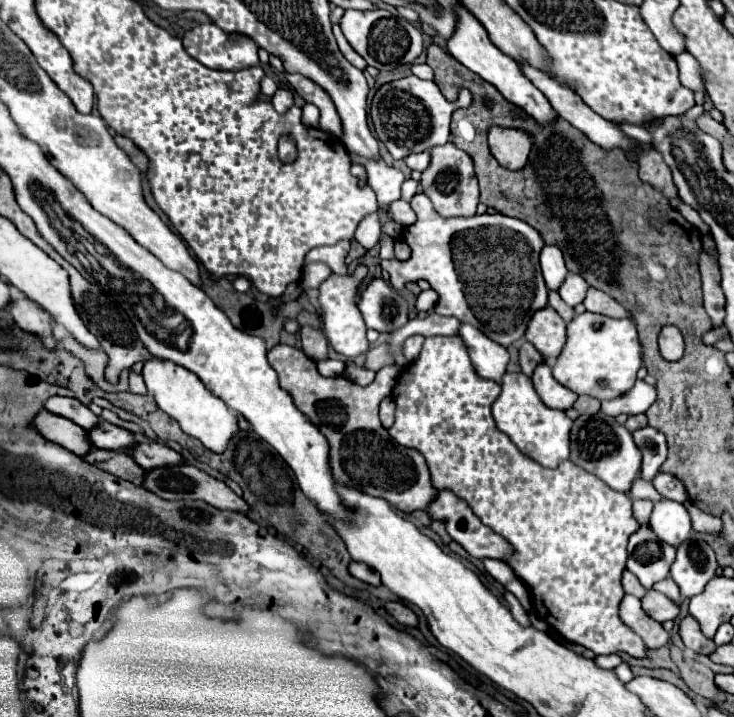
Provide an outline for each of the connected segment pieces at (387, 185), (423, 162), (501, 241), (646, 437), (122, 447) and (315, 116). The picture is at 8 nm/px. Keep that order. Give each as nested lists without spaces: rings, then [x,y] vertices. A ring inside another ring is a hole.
[[[350,153],[350,161],[360,163],[366,169],[368,185],[374,189],[382,207],[388,207],[392,201],[400,199],[400,185],[404,181],[402,171],[386,165],[382,157],[380,161],[364,161],[364,157],[356,157],[356,153]]]
[[[424,151],[424,153],[412,153],[412,155],[408,155],[404,161],[406,161],[406,165],[408,165],[410,169],[424,171],[424,169],[428,167],[428,163],[430,163],[430,153],[428,153],[428,151]]]
[[[424,193],[414,195],[412,209],[418,219],[414,225],[402,229],[402,239],[410,245],[412,257],[408,261],[382,261],[382,269],[390,273],[394,289],[400,291],[408,281],[426,279],[438,293],[438,303],[434,307],[438,315],[452,315],[476,329],[482,327],[480,331],[484,331],[484,335],[504,347],[518,343],[524,337],[532,313],[548,303],[548,287],[544,285],[538,265],[538,255],[544,247],[540,233],[528,223],[502,213],[444,219],[434,211]],[[454,247],[458,247],[458,251],[466,249],[468,285],[460,275],[460,267],[456,269],[452,255]],[[466,289],[470,289],[470,307],[466,301]]]
[[[654,427],[636,429],[632,435],[634,435],[634,443],[638,445],[644,457],[640,477],[650,481],[658,473],[660,465],[666,461],[666,437]]]
[[[100,421],[92,431],[88,431],[88,437],[90,437],[92,445],[100,447],[100,449],[126,451],[126,449],[132,449],[132,445],[136,445],[134,433],[130,433],[128,429],[116,427],[108,421]]]
[[[306,103],[306,105],[302,107],[302,121],[304,121],[304,125],[308,125],[308,127],[318,127],[320,113],[318,113],[316,105],[312,105],[312,103]]]

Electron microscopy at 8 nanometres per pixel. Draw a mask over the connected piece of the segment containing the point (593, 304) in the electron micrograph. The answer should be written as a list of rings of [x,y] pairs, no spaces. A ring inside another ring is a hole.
[[[594,287],[588,289],[584,307],[586,307],[586,311],[608,315],[608,317],[630,317],[630,313],[618,301],[614,301],[610,295],[606,295]]]

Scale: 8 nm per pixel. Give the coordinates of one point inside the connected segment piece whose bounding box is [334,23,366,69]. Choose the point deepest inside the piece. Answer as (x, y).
(347, 51)

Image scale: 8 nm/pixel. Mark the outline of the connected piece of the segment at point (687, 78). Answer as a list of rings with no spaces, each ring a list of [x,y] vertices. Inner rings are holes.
[[[684,51],[684,53],[676,55],[676,63],[678,63],[678,69],[680,69],[682,85],[686,85],[692,91],[706,93],[704,73],[700,73],[700,61],[696,61],[696,57],[690,57],[690,53]]]

